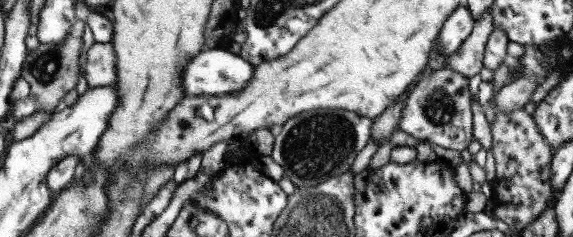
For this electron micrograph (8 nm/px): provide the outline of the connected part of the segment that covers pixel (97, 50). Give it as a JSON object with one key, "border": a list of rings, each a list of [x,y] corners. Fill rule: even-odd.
{"border":[[[95,42],[89,47],[83,77],[91,89],[112,85],[117,80],[117,53],[112,42]]]}

